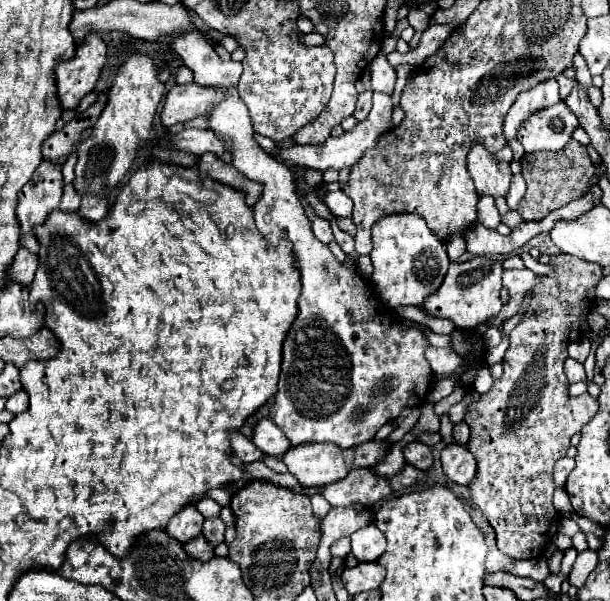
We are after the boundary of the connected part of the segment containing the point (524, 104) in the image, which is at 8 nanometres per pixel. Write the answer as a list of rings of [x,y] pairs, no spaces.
[[[555,79],[551,81],[543,81],[543,85],[537,85],[535,89],[523,91],[515,105],[509,109],[509,113],[505,115],[505,123],[503,123],[503,135],[505,141],[513,141],[519,127],[539,109],[547,109],[551,105],[555,105],[557,101],[561,101],[559,97],[559,85]]]

